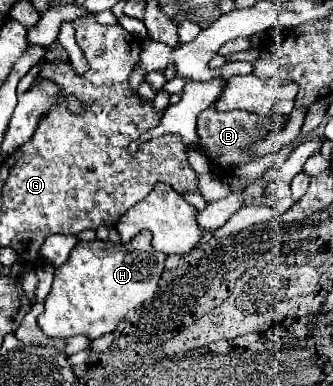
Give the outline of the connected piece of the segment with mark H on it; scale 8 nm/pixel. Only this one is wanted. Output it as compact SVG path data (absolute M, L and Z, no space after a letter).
M148 232L136 234L130 242L102 242L102 240L92 240L92 242L78 242L74 250L70 252L70 258L56 268L52 290L46 296L44 312L38 318L38 324L42 332L50 338L70 338L70 336L88 336L90 340L100 338L108 332L114 332L118 322L124 320L124 316L142 304L146 298L152 298L158 290L158 280L164 270L164 260L166 256L162 252L156 252L150 244Z

